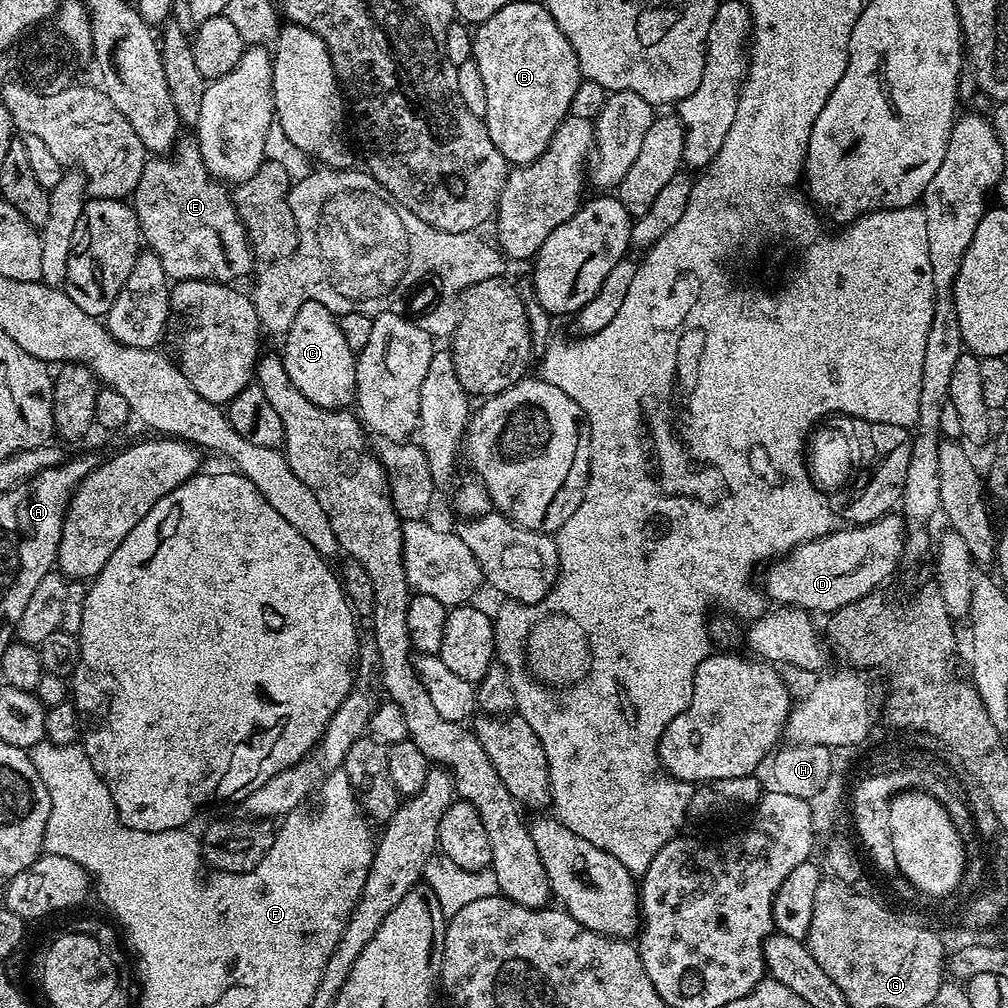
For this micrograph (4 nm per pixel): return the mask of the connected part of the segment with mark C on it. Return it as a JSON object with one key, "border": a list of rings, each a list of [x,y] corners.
{"border":[[[314,301],[305,302],[298,314],[294,314],[294,322],[282,343],[286,374],[290,374],[290,382],[298,386],[307,400],[320,408],[337,410],[347,409],[353,403],[356,395],[357,357],[346,344],[339,319],[326,306]]]}

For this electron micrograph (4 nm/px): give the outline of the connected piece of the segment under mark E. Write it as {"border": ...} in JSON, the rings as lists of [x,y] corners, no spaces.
{"border":[[[181,143],[178,151],[175,153],[174,160],[172,158],[148,158],[145,159],[144,169],[142,170],[142,178],[138,178],[138,186],[136,191],[130,197],[132,208],[136,211],[136,217],[140,223],[140,235],[143,243],[154,253],[158,254],[158,258],[162,262],[162,270],[166,270],[169,281],[179,282],[181,280],[214,280],[217,282],[236,282],[239,276],[244,276],[252,268],[252,260],[254,261],[254,253],[251,244],[248,243],[248,233],[244,230],[244,223],[240,221],[240,215],[236,213],[236,205],[233,197],[230,195],[229,189],[223,183],[217,182],[213,176],[206,170],[206,166],[200,157],[200,149],[195,143]]]}

